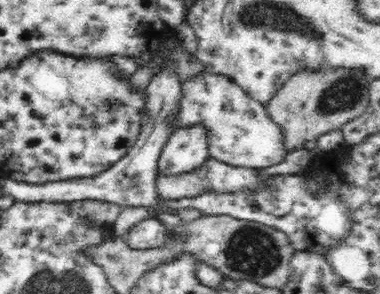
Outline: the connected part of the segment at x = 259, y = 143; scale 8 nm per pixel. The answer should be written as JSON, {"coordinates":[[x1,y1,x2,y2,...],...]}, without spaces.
{"coordinates":[[203,72,192,75,182,81,181,95,176,103,176,111,167,119,171,133,187,127,202,127,207,138,208,158,233,167,261,169,285,161,287,154,283,152,283,137,280,127,267,115,265,105,251,99,239,86,231,82,225,75,211,75]]}

